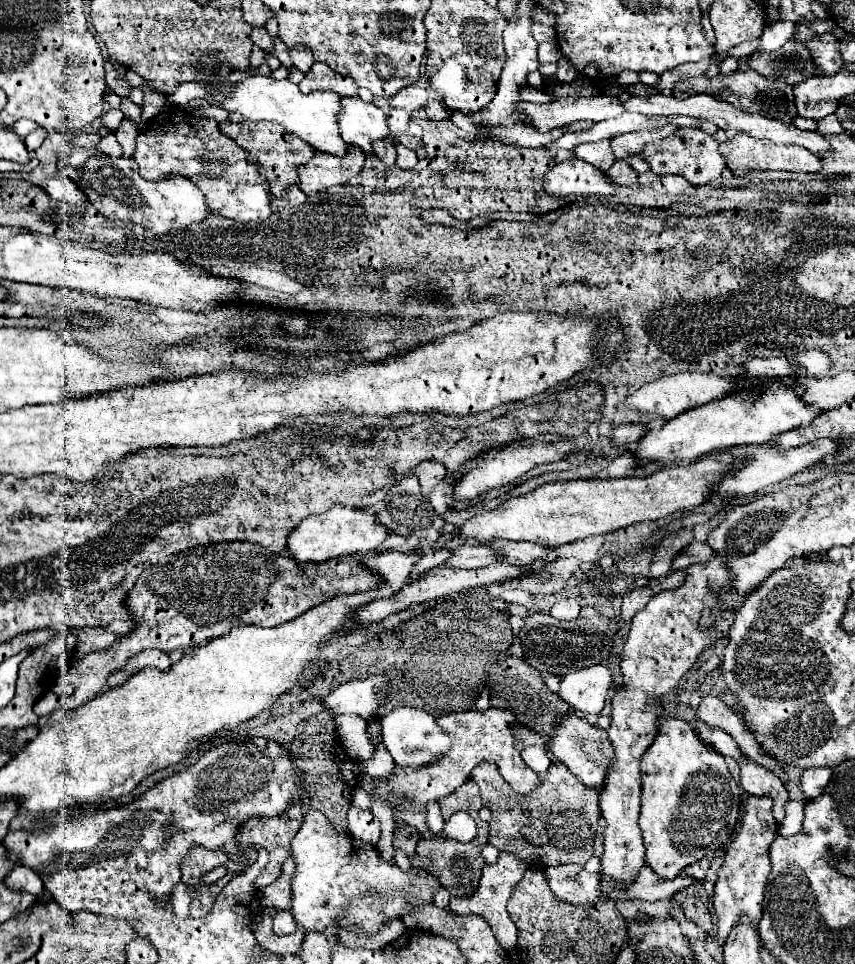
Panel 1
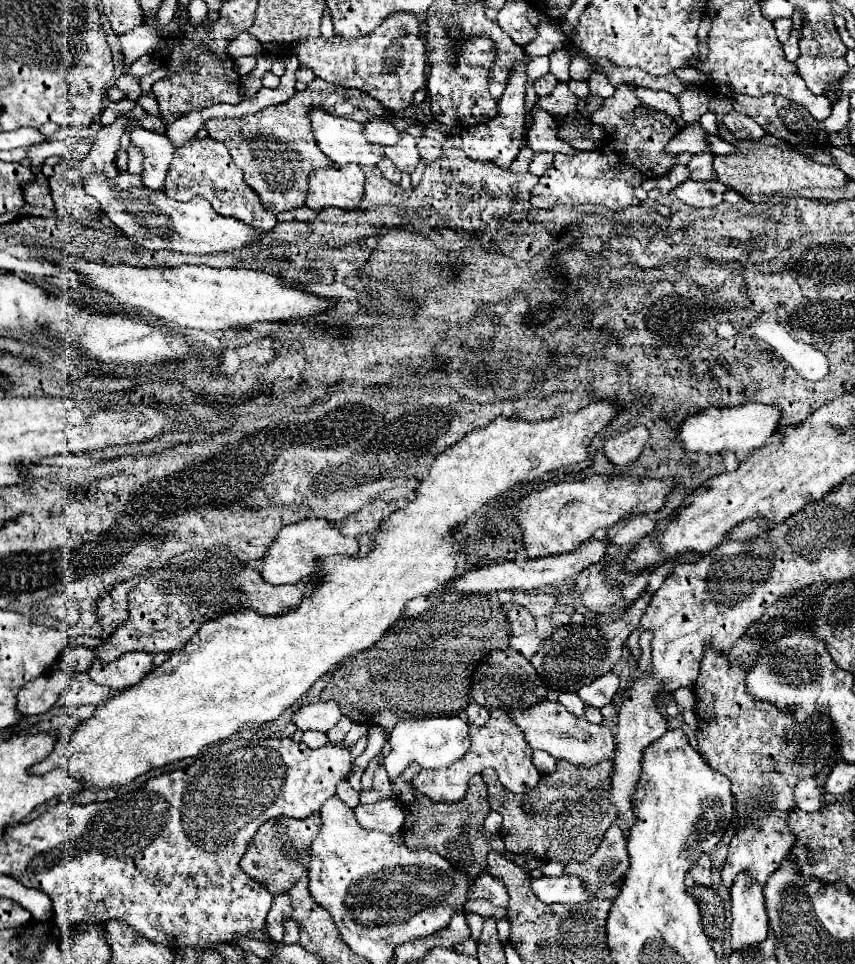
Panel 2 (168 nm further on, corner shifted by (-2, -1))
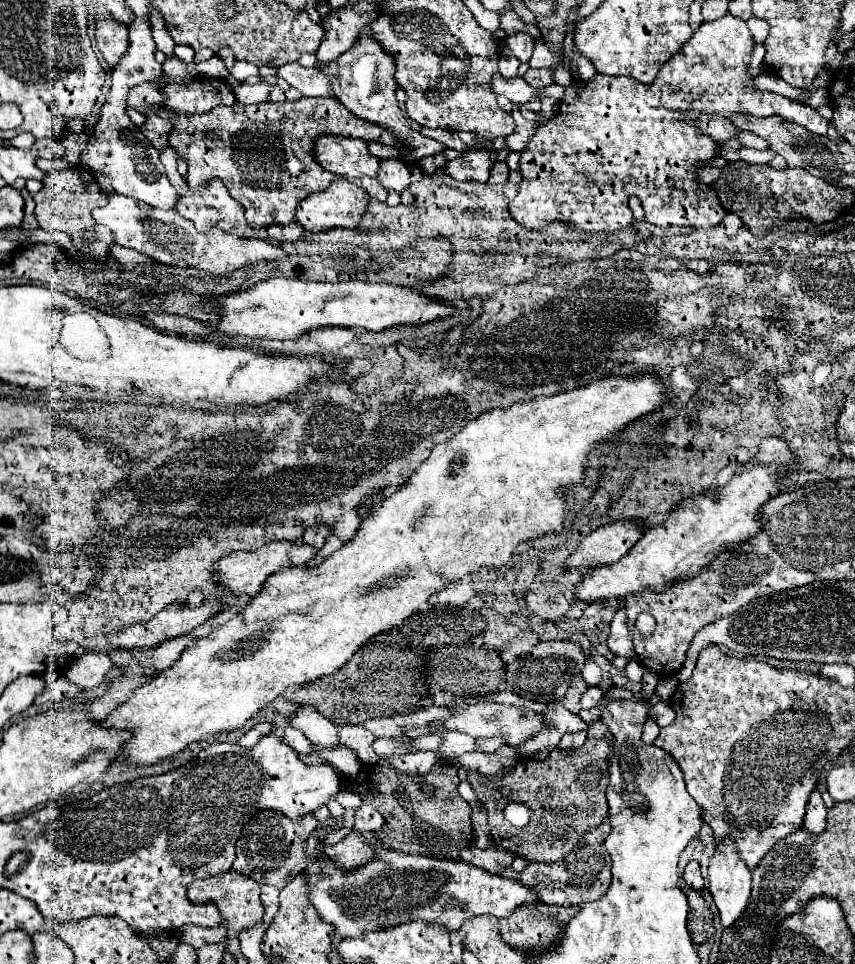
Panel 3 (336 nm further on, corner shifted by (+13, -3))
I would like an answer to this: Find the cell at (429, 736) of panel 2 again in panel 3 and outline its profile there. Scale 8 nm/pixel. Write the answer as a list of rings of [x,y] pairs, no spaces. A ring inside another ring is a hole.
[[[433,721],[433,725],[439,729],[437,733],[443,737],[443,745],[437,749],[441,753],[443,759],[447,757],[459,757],[467,751],[477,751],[475,749],[475,737],[465,735],[465,733],[457,733],[457,731],[443,731],[441,723]]]

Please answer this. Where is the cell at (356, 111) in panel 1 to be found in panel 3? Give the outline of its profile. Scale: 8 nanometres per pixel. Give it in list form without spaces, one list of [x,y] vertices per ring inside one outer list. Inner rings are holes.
[[[369,143],[369,151],[377,157],[377,159],[393,159],[393,157],[399,157],[395,147],[387,147],[387,145],[381,145],[381,143]]]

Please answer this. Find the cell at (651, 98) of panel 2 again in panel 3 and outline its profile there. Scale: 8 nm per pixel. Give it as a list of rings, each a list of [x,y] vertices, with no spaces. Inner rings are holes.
[[[701,115],[701,119],[699,119],[699,129],[701,129],[705,135],[709,135],[711,139],[715,139],[717,143],[735,139],[735,137],[741,133],[741,129],[735,127],[729,119],[723,119],[723,117],[717,117],[717,115],[713,115],[711,119],[709,119],[709,115]]]

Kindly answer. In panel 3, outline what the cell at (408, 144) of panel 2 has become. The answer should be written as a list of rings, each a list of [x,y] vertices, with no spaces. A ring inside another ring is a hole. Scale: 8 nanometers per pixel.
[[[385,159],[381,161],[381,169],[379,169],[379,181],[387,191],[395,191],[395,193],[403,193],[409,187],[409,167],[405,167],[405,163],[401,163],[401,159]]]

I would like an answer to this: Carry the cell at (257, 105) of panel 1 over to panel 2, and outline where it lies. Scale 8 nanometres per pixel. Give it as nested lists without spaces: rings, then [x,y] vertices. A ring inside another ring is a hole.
[[[310,109],[308,121],[318,147],[330,161],[338,165],[374,165],[384,159],[382,145],[372,145],[364,139],[362,123],[332,117],[332,113],[324,113],[324,109]]]

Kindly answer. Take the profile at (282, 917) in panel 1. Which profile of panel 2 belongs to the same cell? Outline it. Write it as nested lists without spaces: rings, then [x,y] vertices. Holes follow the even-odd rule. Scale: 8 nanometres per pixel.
[[[288,919],[284,921],[284,939],[282,939],[284,945],[290,945],[290,943],[298,943],[298,925],[294,919]]]

